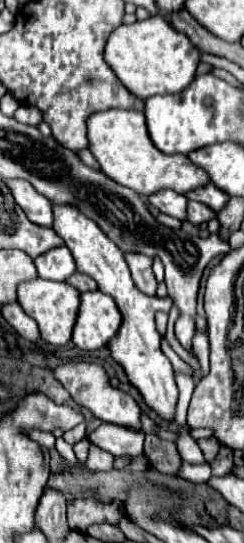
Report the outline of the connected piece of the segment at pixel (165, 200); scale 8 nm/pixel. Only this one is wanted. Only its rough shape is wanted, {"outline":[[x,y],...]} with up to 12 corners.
{"outline":[[159,191],[149,197],[165,215],[187,221],[187,197]]}

